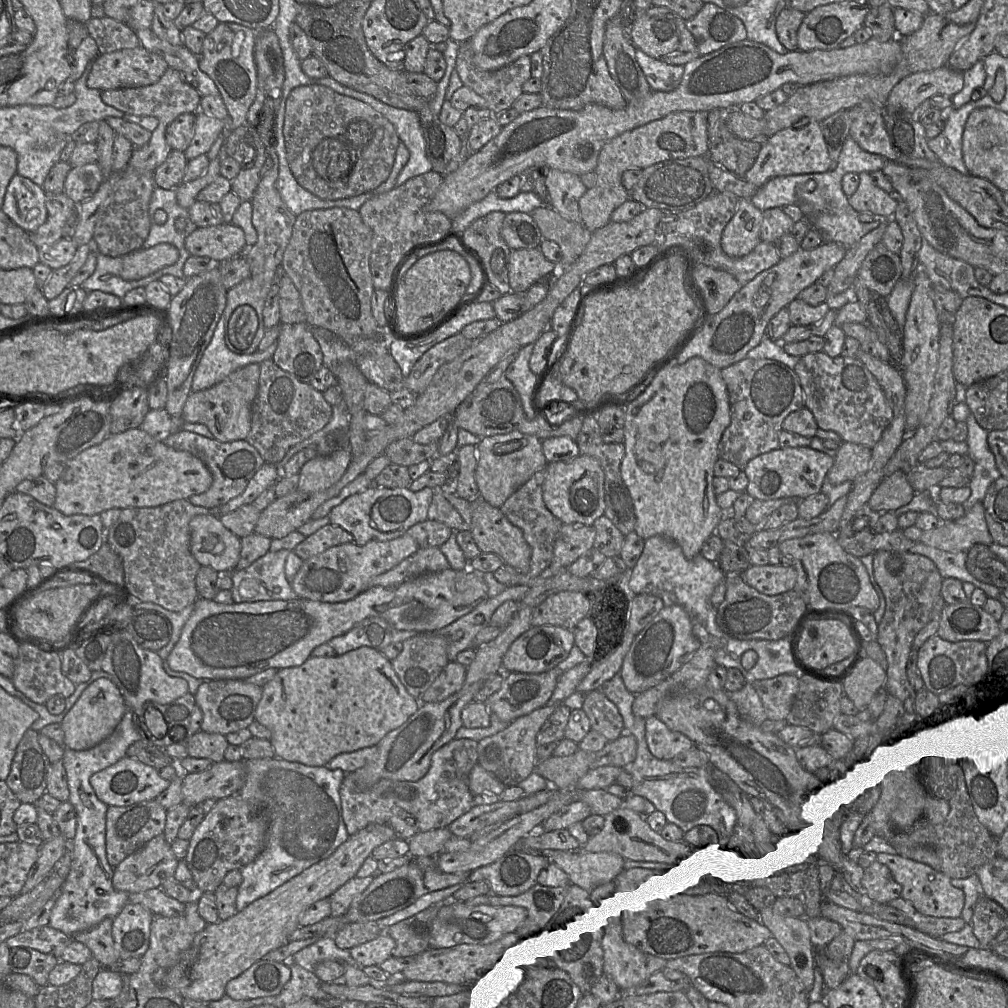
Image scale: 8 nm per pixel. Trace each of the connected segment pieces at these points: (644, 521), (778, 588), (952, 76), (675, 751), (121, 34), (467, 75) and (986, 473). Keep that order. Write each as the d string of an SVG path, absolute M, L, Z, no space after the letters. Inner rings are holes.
M700 357L662 370L652 384L626 409L624 425L625 455L621 477L631 495L636 517L635 532L646 540L660 535L678 544L687 559L700 553L704 542L727 515L717 504L713 490L718 444L730 425L730 400L721 369Z
M771 564L751 565L741 575L748 585L768 596L793 590L798 578L795 567Z
M948 66L912 73L893 87L886 111L904 110L912 114L922 102L934 95L951 98L963 88L963 84L963 73Z
M656 716L646 719L645 734L651 754L660 760L673 760L677 755L695 747L687 736L670 730Z
M110 17L91 18L85 23L89 35L95 40L99 54L139 47L140 41L128 24Z
M470 40L460 44L458 55L456 58L455 69L463 83L478 95L483 97L487 102L487 108L493 114L499 114L512 106L515 100L523 93L523 84L531 78L531 61L530 56L521 56L514 62L493 71L485 71L478 69L473 63L473 50Z
M971 412L966 419L966 424L968 428L966 439L968 445L967 455L974 461L974 470L968 484L971 494L966 502L962 504L965 508L965 513L974 504L983 503L988 487L1001 476L996 466L994 454L987 443L989 431L978 425Z

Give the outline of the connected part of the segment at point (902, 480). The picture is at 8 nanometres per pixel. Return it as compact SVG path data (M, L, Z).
M896 471L882 479L870 497L868 505L879 513L893 512L909 504L915 494L908 480L908 474Z

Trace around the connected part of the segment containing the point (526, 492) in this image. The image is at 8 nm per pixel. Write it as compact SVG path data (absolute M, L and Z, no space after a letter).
M546 467L537 471L524 485L517 489L500 507L507 518L518 527L531 547L530 568L526 577L537 578L553 560L554 542L563 523L545 506L543 500L543 483Z

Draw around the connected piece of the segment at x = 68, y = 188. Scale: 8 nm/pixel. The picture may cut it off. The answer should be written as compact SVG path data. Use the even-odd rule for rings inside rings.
M98 163L72 167L65 179L64 194L79 205L96 193L105 178Z

